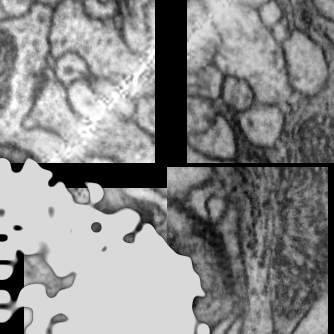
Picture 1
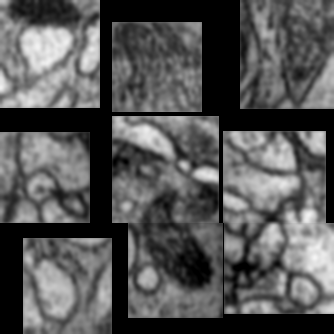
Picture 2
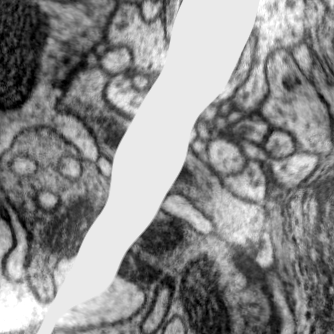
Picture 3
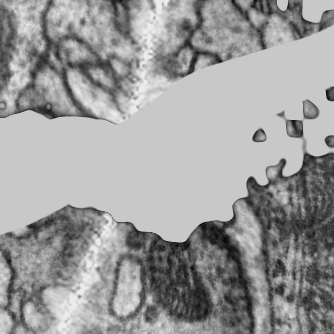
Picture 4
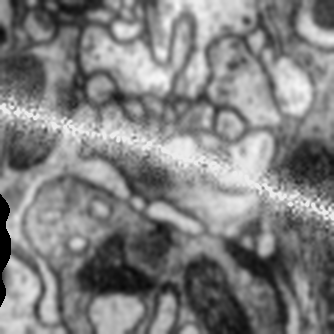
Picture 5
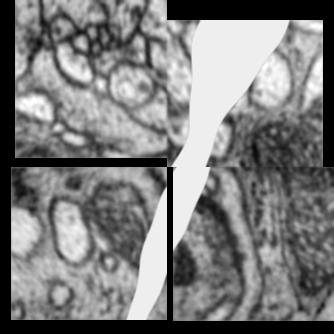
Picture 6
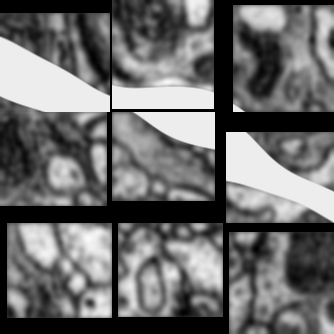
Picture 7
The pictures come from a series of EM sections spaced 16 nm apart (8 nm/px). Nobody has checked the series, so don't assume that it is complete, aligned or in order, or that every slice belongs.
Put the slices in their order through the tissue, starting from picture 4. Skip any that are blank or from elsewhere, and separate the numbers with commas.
4, 6, 7, 1, 2, 5, 3

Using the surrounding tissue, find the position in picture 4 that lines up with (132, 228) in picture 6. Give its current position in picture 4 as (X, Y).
(176, 275)

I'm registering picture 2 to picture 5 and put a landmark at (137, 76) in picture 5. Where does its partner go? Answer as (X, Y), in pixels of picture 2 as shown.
(76, 173)

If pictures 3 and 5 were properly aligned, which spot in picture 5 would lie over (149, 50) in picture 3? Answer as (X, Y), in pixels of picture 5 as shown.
(132, 71)

